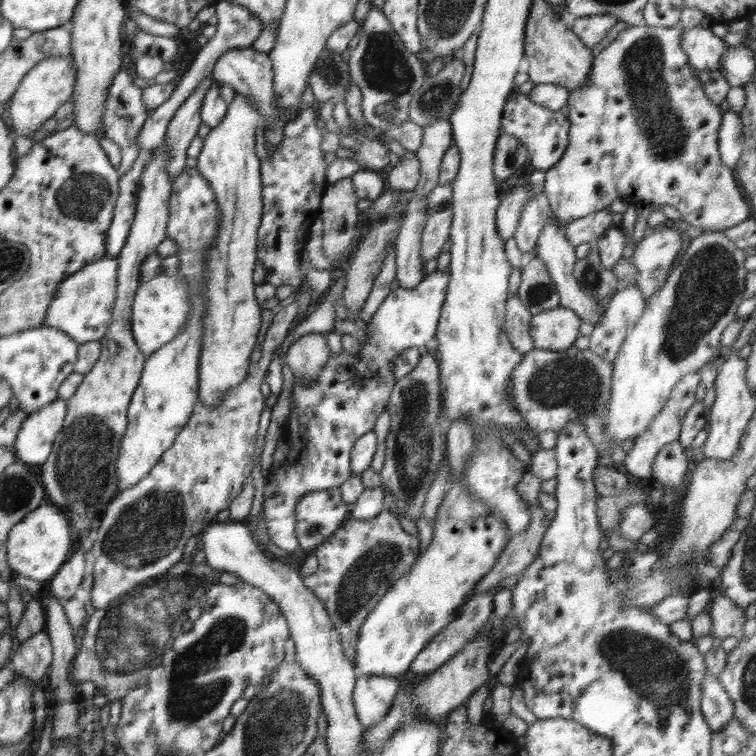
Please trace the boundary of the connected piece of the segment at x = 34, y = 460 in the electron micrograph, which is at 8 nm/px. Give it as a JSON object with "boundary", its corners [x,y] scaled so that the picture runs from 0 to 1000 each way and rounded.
{"boundary":[[[77,528],[38,548],[24,570],[16,595],[29,612],[57,614],[70,598],[75,574],[85,563],[89,530]]]}

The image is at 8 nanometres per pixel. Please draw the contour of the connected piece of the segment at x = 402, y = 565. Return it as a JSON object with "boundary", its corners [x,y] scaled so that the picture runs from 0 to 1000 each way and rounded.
{"boundary":[[[459,688],[447,701],[411,730],[421,738],[421,753],[402,763],[402,775],[423,791],[434,807],[439,828],[448,836],[455,868],[468,876],[470,854],[479,824],[504,788],[540,754],[554,735],[556,713],[540,706],[528,690],[474,690]]]}

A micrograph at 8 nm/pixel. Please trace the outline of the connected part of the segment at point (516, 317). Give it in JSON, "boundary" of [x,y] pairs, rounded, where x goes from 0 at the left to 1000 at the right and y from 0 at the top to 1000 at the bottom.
{"boundary":[[[684,389],[675,390],[671,396],[667,437],[671,447],[675,447],[676,458],[687,470],[696,470],[706,462],[701,444],[701,425],[705,419],[701,411],[693,406]]]}

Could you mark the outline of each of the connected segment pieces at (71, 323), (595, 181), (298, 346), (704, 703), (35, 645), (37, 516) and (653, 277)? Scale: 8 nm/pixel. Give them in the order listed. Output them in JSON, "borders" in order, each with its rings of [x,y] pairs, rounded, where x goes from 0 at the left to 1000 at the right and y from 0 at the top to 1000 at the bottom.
{"borders":[[[[138,340],[86,368],[66,399],[58,430],[82,437],[104,456],[132,450],[148,426],[148,410],[155,392],[155,357],[155,341]]],[[[853,32],[833,34],[820,42],[807,60],[802,61],[786,77],[783,95],[778,101],[778,112],[754,119],[749,138],[753,143],[753,152],[750,153],[754,160],[753,189],[741,212],[730,222],[721,226],[718,254],[724,261],[730,288],[754,295],[807,272],[815,262],[829,265],[832,269],[861,270],[865,275],[885,270],[896,275],[901,283],[901,291],[907,292],[914,299],[927,302],[930,307],[956,307],[968,299],[985,294],[992,287],[992,269],[981,257],[980,247],[976,246],[971,235],[970,221],[960,220],[954,213],[950,196],[950,172],[952,172],[952,164],[955,164],[956,151],[954,140],[947,140],[943,135],[939,135],[939,131],[933,126],[929,110],[926,110],[926,94],[910,82],[911,77],[907,67],[899,62],[902,38],[901,33],[882,37],[854,34]]],[[[407,440],[398,444],[392,452],[381,459],[378,466],[377,481],[384,485],[384,491],[389,495],[389,501],[397,504],[415,504],[422,497],[422,491],[430,484],[435,474],[435,460],[427,440]]],[[[937,889],[929,898],[926,935],[942,970],[956,963],[972,942],[971,929],[966,925],[963,914],[947,896],[942,896],[942,892]]],[[[57,833],[37,844],[24,853],[24,858],[16,864],[16,884],[21,893],[42,899],[45,905],[61,903],[61,894],[70,876],[70,853],[66,841]]],[[[54,665],[16,697],[7,717],[9,742],[17,759],[54,770],[69,767],[90,738],[95,720],[93,709],[93,693],[86,680],[69,665]]],[[[894,299],[865,304],[839,327],[837,352],[848,360],[844,381],[853,399],[878,378],[892,344],[905,328],[906,310]]]]}

